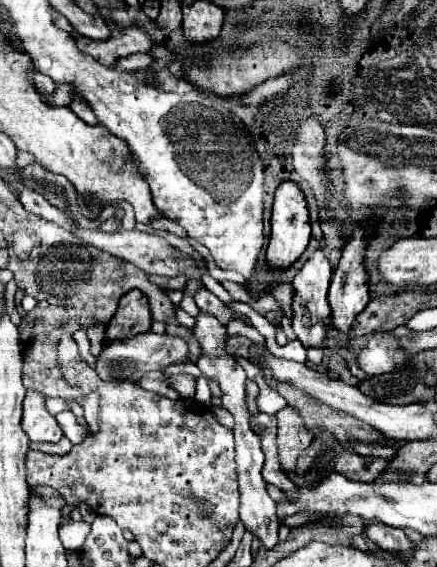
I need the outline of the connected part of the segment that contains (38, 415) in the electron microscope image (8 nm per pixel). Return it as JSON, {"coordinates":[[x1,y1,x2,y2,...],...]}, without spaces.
{"coordinates":[[32,389,26,391,22,427,28,433,30,441,56,443,64,435,56,417,52,413,48,413,44,395,40,391,32,391]]}

